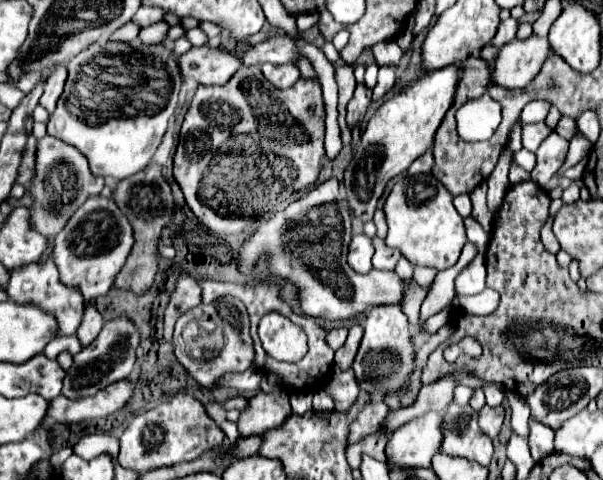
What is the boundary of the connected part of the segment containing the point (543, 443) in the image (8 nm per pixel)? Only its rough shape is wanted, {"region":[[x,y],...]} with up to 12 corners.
{"region":[[529,418],[529,448],[539,462],[553,452],[555,430]]}

